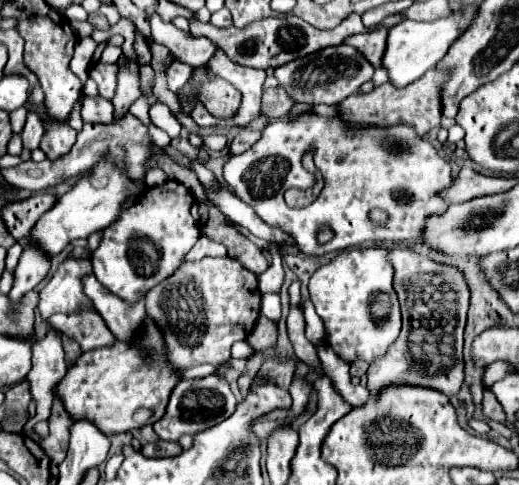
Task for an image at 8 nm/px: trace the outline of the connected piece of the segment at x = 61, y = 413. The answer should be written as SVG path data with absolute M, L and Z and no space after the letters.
M57 398L53 402L51 416L49 416L49 436L45 440L41 440L41 448L45 448L45 454L51 458L53 464L61 464L65 460L71 424L73 424L73 420L71 420L69 412L63 408L61 398Z

